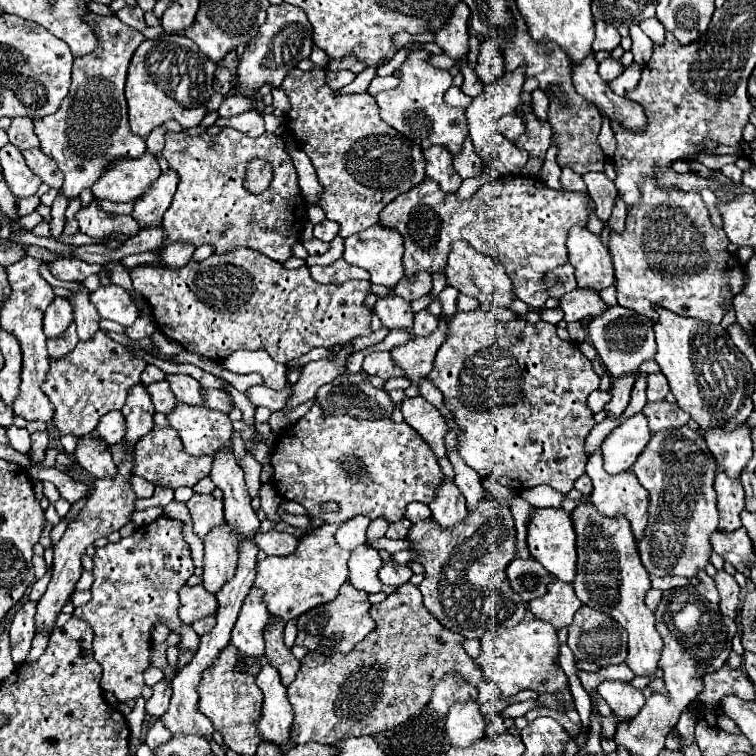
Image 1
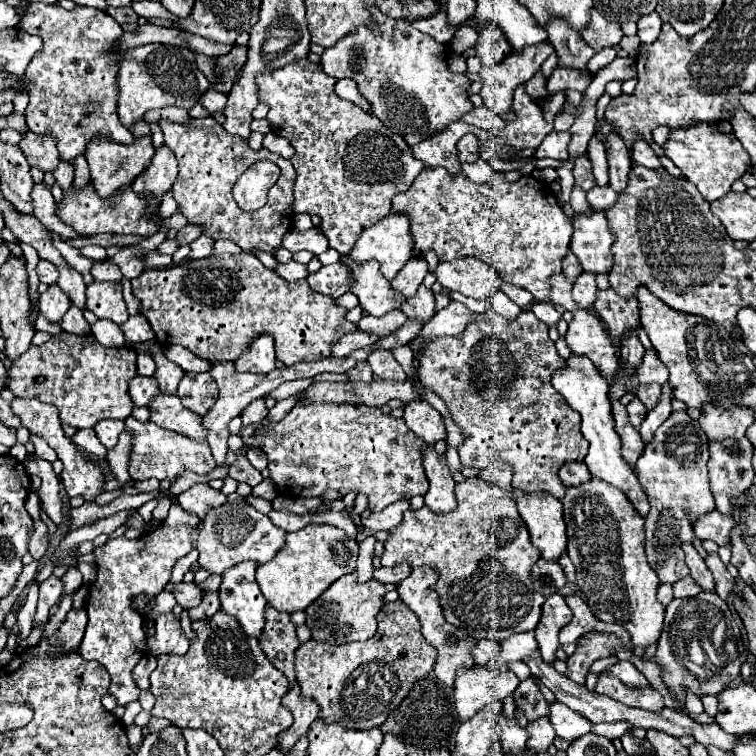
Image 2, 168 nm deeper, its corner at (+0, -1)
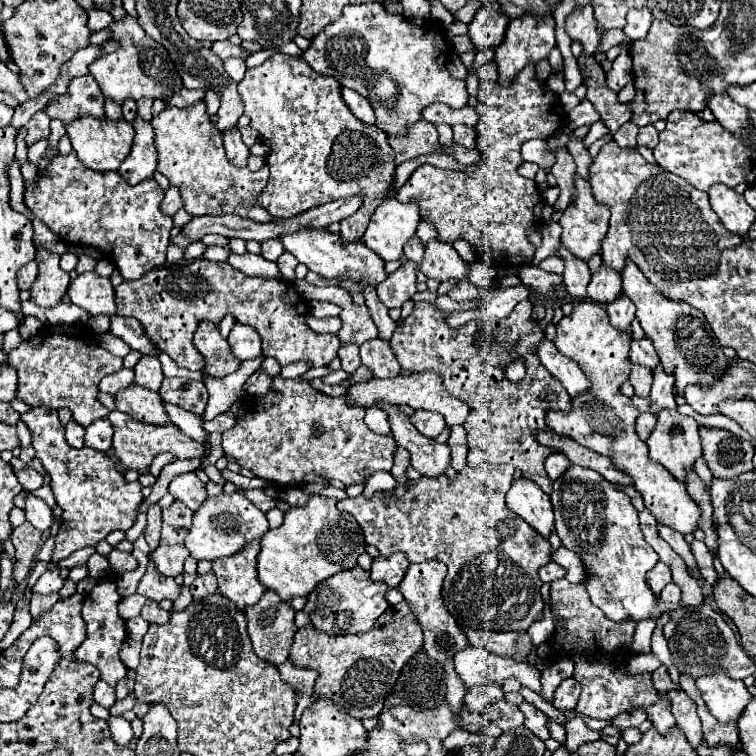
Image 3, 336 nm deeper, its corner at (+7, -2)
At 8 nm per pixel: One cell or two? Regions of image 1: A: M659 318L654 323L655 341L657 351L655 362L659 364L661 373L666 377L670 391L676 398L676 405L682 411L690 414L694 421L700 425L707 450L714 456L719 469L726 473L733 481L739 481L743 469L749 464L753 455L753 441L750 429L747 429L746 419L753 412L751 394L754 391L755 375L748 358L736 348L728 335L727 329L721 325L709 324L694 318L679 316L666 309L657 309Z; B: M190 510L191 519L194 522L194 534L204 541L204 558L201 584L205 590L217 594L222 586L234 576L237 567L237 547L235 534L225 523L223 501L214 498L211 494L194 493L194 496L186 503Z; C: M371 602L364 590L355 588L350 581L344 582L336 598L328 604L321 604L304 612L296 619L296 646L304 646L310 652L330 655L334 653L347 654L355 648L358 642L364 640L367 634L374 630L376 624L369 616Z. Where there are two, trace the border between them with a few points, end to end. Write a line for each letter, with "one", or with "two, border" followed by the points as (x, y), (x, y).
A: two, border (744, 423), (731, 430), (712, 428), (702, 432)
B: two, border (225, 523), (217, 528), (213, 528), (202, 538)
C: one

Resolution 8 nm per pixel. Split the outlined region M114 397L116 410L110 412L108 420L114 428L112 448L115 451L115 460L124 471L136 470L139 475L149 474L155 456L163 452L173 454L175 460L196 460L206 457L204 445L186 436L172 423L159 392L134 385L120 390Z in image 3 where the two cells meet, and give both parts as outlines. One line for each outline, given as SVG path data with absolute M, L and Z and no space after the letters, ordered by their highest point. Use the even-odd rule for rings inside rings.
M134 385L120 390L114 397L116 410L128 414L134 420L156 426L172 424L159 392Z
M112 410L108 420L111 422L112 428L114 428L112 448L115 451L115 460L124 471L136 470L139 475L149 474L149 469L153 464L153 460L155 460L155 456L159 456L163 452L173 454L175 460L196 460L206 457L207 453L204 445L186 436L173 423L164 426L147 424L146 422L134 420L131 416L119 410Z

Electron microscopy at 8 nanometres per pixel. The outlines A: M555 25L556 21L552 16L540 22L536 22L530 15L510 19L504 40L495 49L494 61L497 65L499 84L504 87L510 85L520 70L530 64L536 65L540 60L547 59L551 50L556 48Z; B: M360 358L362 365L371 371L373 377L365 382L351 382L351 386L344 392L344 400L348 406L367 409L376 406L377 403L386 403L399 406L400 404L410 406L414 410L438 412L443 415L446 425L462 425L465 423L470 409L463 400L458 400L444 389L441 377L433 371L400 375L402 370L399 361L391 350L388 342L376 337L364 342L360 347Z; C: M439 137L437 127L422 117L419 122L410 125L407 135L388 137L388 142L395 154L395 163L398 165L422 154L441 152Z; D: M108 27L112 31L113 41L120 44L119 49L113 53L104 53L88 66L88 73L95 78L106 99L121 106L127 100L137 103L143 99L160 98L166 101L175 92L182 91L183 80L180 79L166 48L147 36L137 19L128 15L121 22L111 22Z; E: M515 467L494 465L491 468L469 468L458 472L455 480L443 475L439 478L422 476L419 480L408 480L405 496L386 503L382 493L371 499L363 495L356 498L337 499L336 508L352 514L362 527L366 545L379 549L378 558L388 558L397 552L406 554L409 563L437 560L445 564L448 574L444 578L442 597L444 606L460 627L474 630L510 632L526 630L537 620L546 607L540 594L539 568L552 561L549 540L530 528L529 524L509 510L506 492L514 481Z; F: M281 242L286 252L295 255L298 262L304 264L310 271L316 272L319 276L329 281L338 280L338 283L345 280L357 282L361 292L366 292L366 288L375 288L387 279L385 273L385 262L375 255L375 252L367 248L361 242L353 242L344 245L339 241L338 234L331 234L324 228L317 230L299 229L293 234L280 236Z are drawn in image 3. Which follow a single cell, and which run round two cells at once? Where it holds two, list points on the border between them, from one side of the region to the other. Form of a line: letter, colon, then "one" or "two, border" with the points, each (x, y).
A: one
B: two, border (400, 375), (385, 378), (373, 377)
C: one
D: one
E: one
F: one

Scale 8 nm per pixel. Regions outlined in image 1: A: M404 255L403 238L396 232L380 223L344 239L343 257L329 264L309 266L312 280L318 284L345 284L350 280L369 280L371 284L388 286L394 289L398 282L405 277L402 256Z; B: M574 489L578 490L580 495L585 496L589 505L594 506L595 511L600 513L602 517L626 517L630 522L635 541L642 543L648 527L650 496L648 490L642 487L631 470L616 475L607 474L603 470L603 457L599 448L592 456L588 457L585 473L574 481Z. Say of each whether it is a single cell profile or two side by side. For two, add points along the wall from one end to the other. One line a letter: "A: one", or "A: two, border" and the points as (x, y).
A: two, border (342, 258), (352, 265), (363, 268), (369, 275), (369, 278)
B: two, border (585, 472), (592, 486), (592, 490), (587, 498)

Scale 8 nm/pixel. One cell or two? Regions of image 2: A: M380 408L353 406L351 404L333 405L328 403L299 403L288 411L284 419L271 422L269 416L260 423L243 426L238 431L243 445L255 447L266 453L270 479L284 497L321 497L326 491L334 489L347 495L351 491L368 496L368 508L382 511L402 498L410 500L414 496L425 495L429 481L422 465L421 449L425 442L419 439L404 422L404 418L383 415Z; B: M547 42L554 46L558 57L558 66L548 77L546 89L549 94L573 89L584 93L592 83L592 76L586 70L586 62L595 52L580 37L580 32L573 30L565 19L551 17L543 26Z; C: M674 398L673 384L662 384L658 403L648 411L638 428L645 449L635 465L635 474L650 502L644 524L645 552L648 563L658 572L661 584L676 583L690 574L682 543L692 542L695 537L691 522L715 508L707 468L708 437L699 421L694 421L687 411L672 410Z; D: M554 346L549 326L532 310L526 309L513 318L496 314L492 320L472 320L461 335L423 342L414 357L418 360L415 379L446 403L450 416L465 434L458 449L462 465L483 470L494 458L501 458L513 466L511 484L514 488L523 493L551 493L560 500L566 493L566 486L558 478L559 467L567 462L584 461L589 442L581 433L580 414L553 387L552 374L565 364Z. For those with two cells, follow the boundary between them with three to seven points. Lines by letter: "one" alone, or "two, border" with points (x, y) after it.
A: one
B: two, border (558, 66), (575, 67), (586, 72)
C: two, border (672, 410), (657, 428), (645, 444)
D: one

